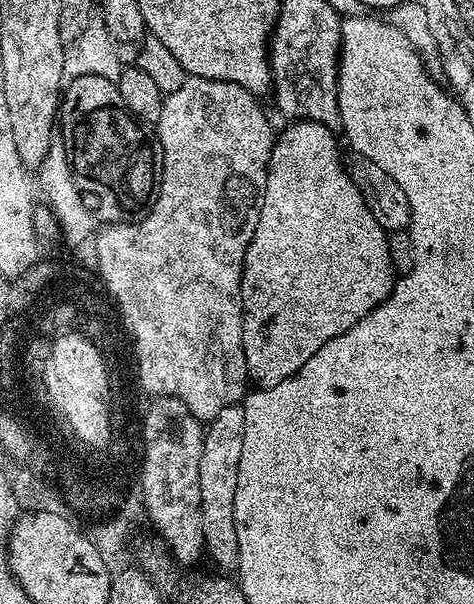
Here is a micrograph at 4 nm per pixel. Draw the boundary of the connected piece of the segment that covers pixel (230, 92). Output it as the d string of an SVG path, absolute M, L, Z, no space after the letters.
M188 77L184 81L184 85L180 85L180 89L176 89L176 93L165 96L162 100L160 117L156 124L156 143L160 148L160 178L158 181L158 193L154 203L149 211L137 221L133 223L107 223L101 228L103 231L100 232L99 235L97 232L92 239L92 244L94 243L94 251L92 251L93 258L102 262L102 271L105 271L106 279L109 279L110 282L110 287L112 287L115 294L118 295L118 299L121 299L122 308L125 308L126 319L129 320L129 325L133 328L134 335L137 335L138 350L140 356L142 356L142 379L145 379L146 387L149 387L151 391L174 392L175 397L180 401L184 401L184 405L188 405L190 412L192 412L199 421L214 419L216 413L220 413L220 409L239 406L248 394L248 376L246 374L246 362L244 361L244 333L242 332L242 266L244 265L244 253L248 253L248 245L256 233L256 221L260 221L260 205L262 204L262 194L266 188L266 170L270 164L270 154L276 142L275 128L270 128L270 119L266 116L265 109L258 103L261 103L259 96L248 93L248 89L244 89L235 83L216 81L215 79Z

